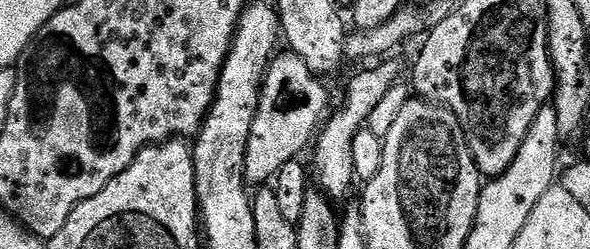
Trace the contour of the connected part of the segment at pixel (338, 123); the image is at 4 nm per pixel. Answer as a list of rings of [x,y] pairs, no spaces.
[[[386,59],[385,62],[375,68],[365,70],[353,77],[345,96],[343,108],[334,114],[333,118],[326,121],[324,128],[315,140],[315,172],[319,182],[318,187],[333,200],[343,197],[355,183],[354,161],[352,159],[351,146],[358,131],[367,123],[370,114],[377,108],[377,104],[383,100],[389,89],[400,79],[399,66],[394,59]]]

